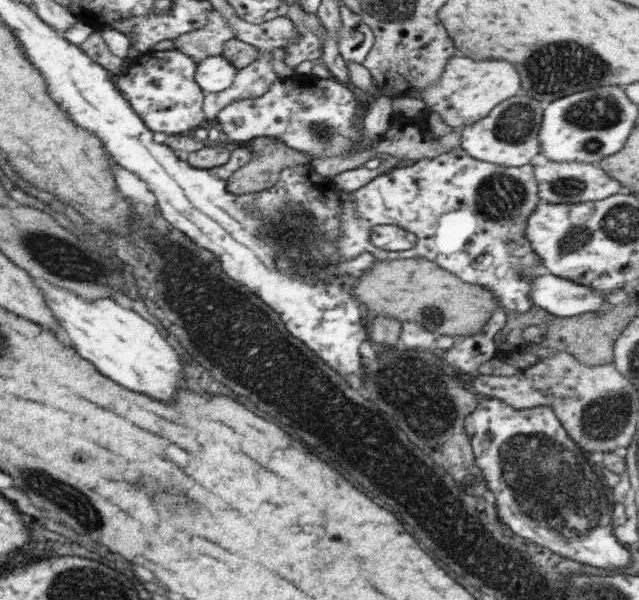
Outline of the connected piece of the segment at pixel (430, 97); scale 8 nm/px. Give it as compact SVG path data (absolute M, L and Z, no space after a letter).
M461 54L453 55L445 66L441 79L430 83L422 93L422 101L431 113L438 113L450 127L462 126L484 119L499 103L514 97L520 89L520 75L508 61L478 61Z

